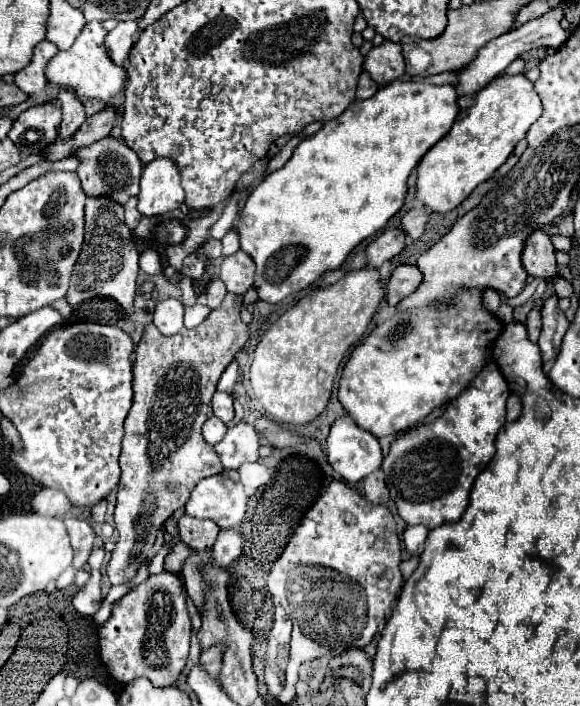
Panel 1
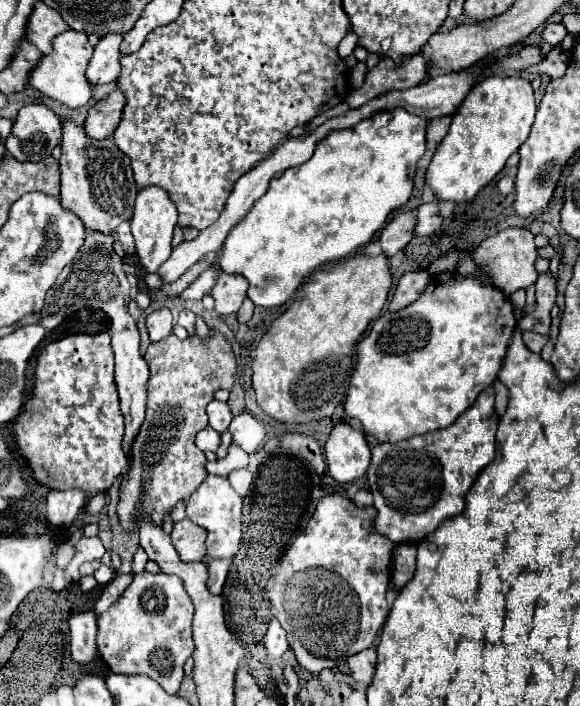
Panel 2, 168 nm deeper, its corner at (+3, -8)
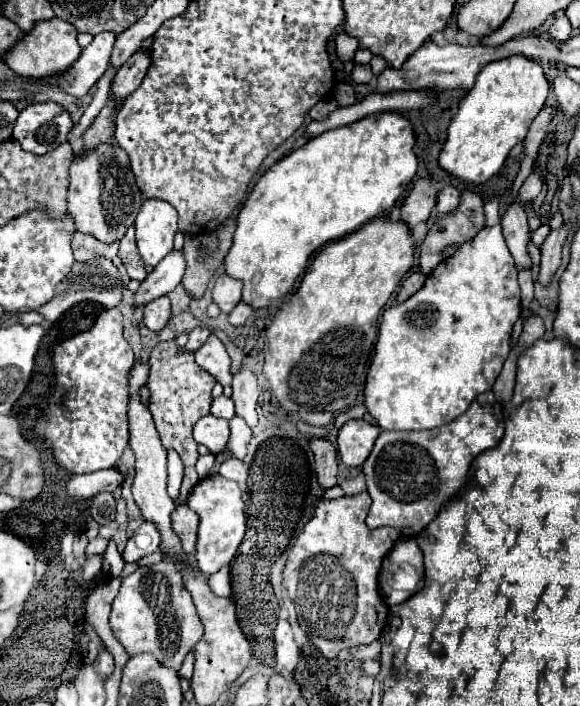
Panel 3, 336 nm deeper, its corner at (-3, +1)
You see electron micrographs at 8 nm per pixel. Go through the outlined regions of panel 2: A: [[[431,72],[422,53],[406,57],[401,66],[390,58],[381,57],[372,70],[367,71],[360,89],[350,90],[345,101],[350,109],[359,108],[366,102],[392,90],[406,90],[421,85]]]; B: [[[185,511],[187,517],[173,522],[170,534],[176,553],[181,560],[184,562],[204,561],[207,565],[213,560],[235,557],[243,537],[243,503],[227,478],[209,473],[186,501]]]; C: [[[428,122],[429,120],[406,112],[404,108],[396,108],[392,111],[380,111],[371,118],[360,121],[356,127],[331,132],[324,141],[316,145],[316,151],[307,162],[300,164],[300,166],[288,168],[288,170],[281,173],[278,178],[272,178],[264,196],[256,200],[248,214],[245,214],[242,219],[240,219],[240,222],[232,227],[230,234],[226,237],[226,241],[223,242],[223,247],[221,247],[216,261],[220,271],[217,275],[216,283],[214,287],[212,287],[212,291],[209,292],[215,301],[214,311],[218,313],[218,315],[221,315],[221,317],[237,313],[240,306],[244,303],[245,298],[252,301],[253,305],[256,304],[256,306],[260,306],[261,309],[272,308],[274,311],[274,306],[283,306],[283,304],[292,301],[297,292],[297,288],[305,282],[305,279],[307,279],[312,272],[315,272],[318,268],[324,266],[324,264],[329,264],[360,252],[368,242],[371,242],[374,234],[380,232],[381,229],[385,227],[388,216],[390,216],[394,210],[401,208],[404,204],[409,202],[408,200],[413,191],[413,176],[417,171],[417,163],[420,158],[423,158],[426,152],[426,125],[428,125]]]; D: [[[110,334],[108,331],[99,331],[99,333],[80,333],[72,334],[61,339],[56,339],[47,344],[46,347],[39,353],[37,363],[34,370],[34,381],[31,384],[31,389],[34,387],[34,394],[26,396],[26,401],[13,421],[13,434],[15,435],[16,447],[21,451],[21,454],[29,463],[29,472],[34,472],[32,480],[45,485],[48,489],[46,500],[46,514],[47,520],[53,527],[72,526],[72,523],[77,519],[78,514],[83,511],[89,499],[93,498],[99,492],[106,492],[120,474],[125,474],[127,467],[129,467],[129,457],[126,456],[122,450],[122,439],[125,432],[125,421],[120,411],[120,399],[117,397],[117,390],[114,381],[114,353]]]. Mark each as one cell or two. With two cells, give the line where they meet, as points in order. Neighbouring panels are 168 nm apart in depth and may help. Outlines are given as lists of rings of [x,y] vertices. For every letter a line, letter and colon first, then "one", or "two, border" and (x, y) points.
A: one
B: two, border (187, 517), (204, 530), (203, 560)
C: two, border (220, 271), (238, 273), (247, 282), (247, 297)
D: two, border (48, 490), (77, 487), (86, 494), (88, 499)

